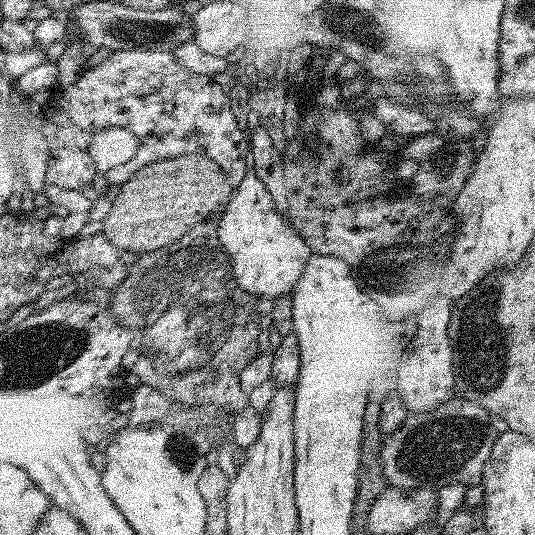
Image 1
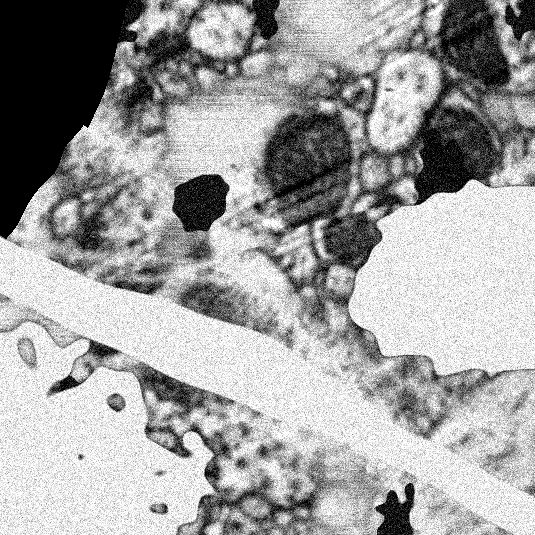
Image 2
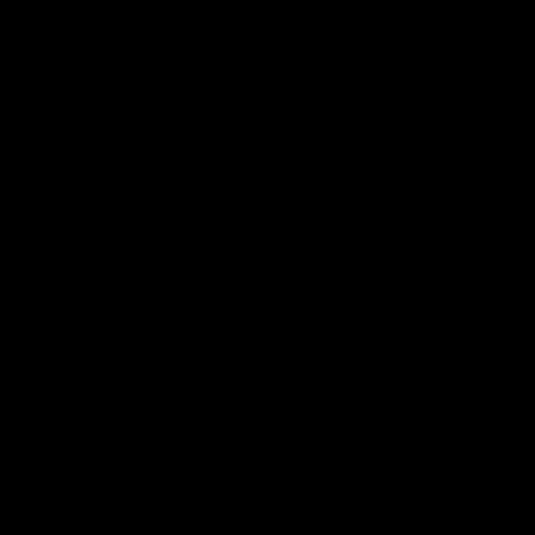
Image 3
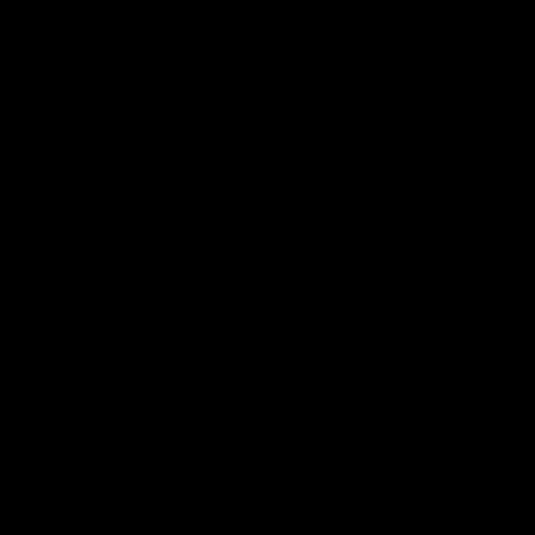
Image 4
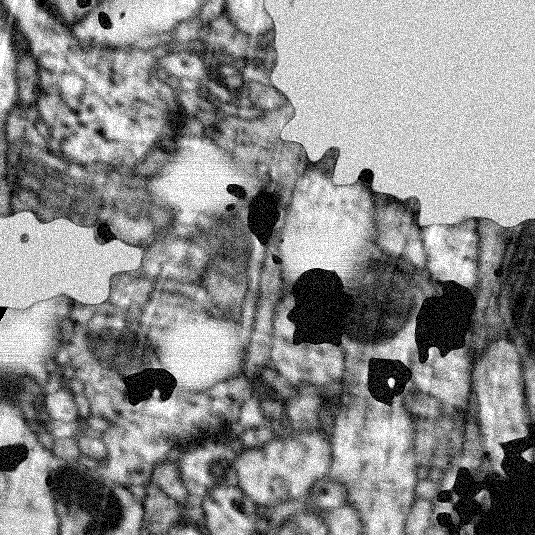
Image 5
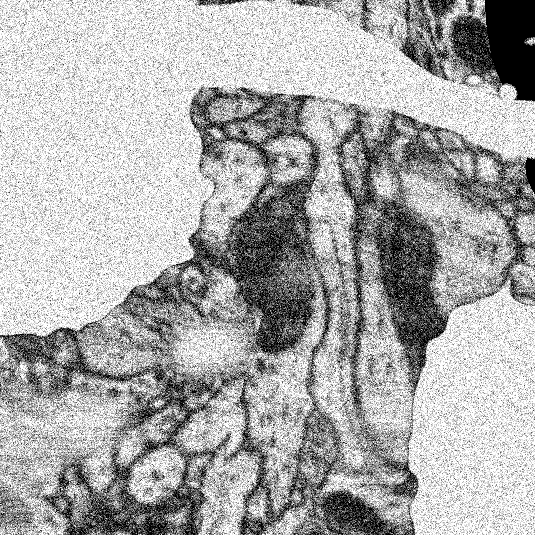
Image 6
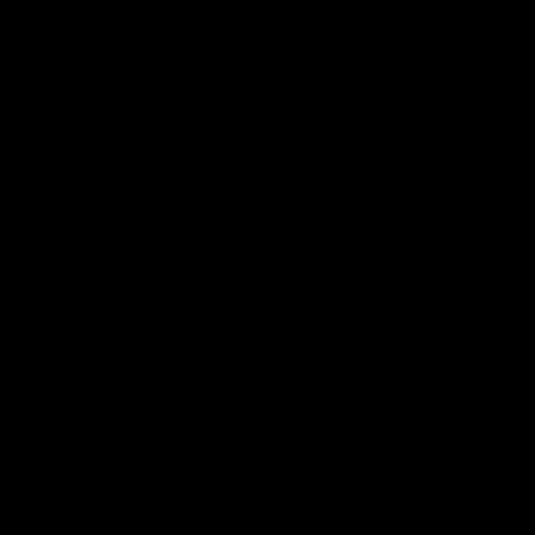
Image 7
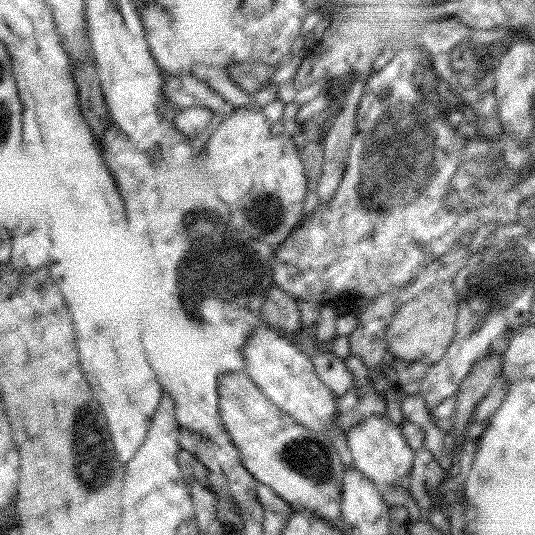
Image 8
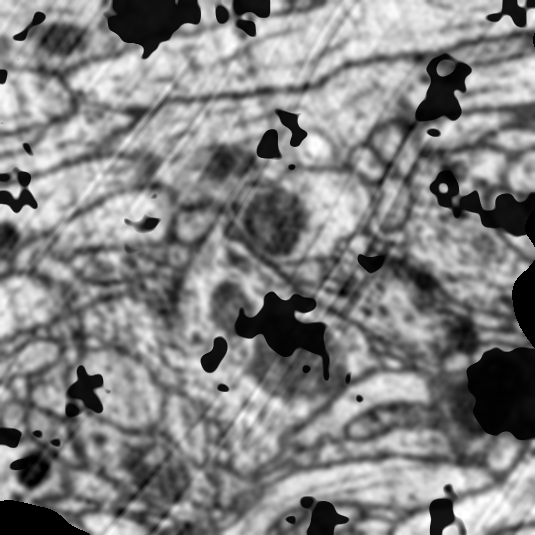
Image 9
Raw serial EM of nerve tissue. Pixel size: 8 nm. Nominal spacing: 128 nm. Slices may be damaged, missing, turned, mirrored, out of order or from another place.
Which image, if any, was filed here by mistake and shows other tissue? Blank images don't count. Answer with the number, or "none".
2

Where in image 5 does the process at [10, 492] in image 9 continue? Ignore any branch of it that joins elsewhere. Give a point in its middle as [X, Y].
[100, 524]

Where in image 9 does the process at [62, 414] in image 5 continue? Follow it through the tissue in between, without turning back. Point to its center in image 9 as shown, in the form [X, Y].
[122, 534]

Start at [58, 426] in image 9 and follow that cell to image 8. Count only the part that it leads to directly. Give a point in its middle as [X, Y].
[480, 382]

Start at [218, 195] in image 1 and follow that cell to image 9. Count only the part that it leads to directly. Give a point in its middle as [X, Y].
[115, 388]

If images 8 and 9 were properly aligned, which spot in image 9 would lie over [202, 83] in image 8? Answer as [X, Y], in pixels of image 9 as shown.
[386, 174]

